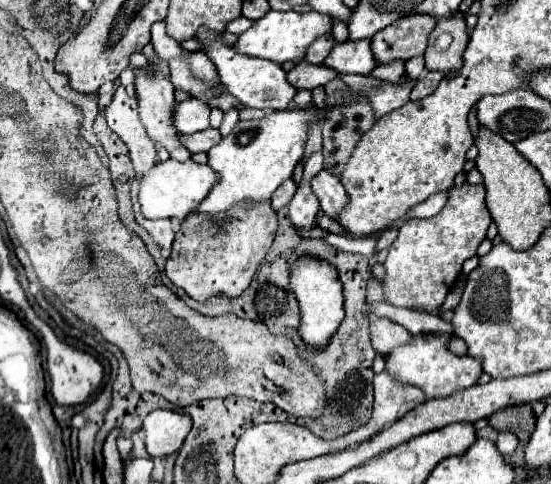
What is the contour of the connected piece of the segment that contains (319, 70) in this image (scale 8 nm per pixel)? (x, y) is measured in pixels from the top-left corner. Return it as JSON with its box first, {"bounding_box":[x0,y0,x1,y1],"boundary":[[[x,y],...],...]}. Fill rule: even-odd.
{"bounding_box":[287,60,339,90],"boundary":[[[307,60],[299,62],[293,70],[287,72],[287,80],[297,86],[299,90],[307,88],[313,90],[317,86],[325,86],[329,80],[337,78],[339,72],[335,72],[333,68],[327,68],[325,64],[311,64]]]}

